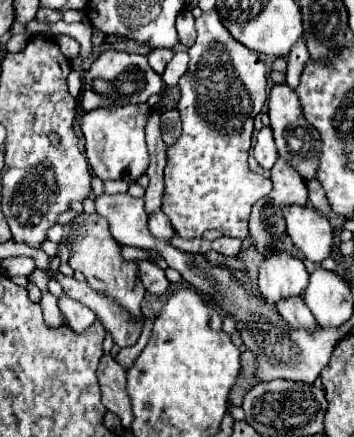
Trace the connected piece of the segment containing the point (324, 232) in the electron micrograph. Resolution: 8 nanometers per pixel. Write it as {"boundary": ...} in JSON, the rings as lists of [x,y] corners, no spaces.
{"boundary":[[[287,205],[283,209],[287,235],[293,245],[313,263],[321,263],[331,253],[333,231],[329,219],[307,205]]]}

